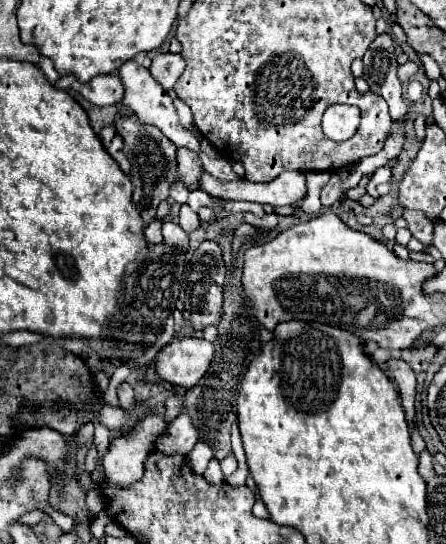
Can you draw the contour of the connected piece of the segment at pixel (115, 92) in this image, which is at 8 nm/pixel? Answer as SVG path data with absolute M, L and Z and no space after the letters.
M117 73L111 75L101 75L95 77L89 83L81 83L77 81L77 77L69 75L69 77L61 77L57 83L59 89L67 91L67 89L75 89L77 93L81 93L89 103L105 107L105 105L117 105L123 99L123 85Z

